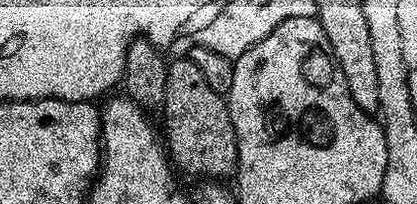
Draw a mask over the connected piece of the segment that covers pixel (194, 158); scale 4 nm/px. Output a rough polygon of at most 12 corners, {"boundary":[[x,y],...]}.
{"boundary":[[187,56],[168,62],[162,134],[175,169],[235,175],[225,95]]}

